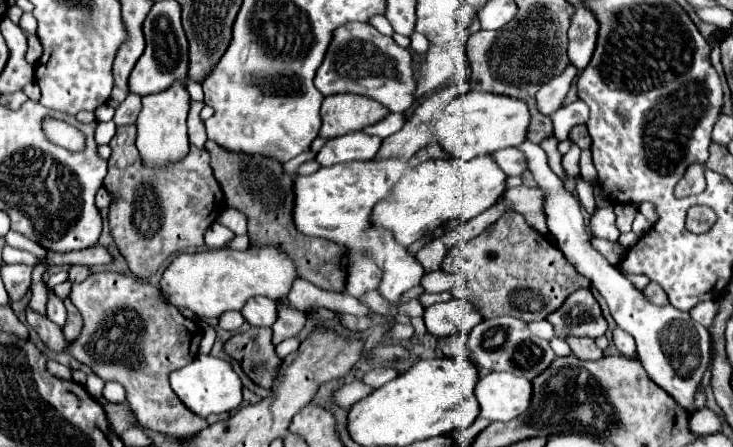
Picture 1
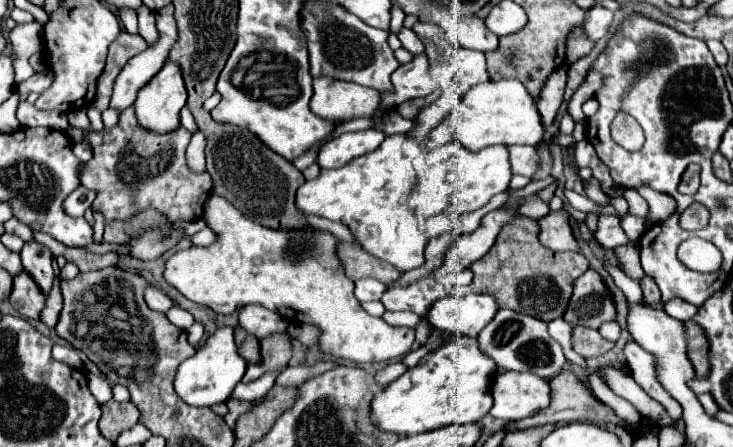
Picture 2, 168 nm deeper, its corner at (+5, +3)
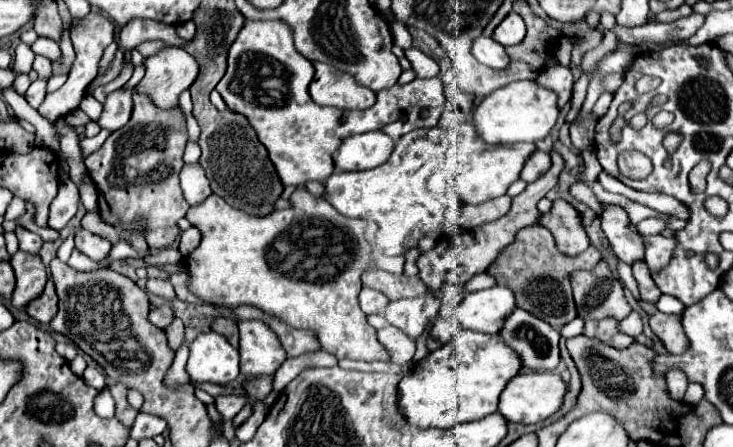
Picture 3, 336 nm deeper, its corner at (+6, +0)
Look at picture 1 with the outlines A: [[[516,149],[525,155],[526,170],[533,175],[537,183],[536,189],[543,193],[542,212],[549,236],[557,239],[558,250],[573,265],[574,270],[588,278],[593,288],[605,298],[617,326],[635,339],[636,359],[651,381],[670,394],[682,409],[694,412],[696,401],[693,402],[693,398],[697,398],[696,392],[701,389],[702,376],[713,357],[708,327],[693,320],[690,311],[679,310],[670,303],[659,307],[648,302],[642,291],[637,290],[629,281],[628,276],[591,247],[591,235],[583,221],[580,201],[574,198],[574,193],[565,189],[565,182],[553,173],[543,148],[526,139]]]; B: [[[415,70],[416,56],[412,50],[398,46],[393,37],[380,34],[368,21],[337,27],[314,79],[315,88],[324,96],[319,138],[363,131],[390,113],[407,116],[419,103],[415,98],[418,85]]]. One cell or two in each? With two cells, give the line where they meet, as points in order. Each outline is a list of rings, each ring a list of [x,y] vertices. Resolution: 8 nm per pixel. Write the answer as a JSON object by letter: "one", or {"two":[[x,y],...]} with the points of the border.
{"A":"one","B":{"two":[[324,97],[334,93],[363,94],[375,98],[390,112]]}}

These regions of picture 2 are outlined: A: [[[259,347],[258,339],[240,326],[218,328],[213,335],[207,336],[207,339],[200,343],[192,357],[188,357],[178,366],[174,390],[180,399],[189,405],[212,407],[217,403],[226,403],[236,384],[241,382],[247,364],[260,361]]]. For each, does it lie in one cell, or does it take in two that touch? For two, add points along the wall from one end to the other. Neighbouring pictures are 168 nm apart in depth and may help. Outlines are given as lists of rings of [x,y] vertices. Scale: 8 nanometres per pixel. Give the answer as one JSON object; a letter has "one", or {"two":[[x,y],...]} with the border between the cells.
{"A":{"two":[[233,328],[233,341],[237,352],[247,363]]}}

